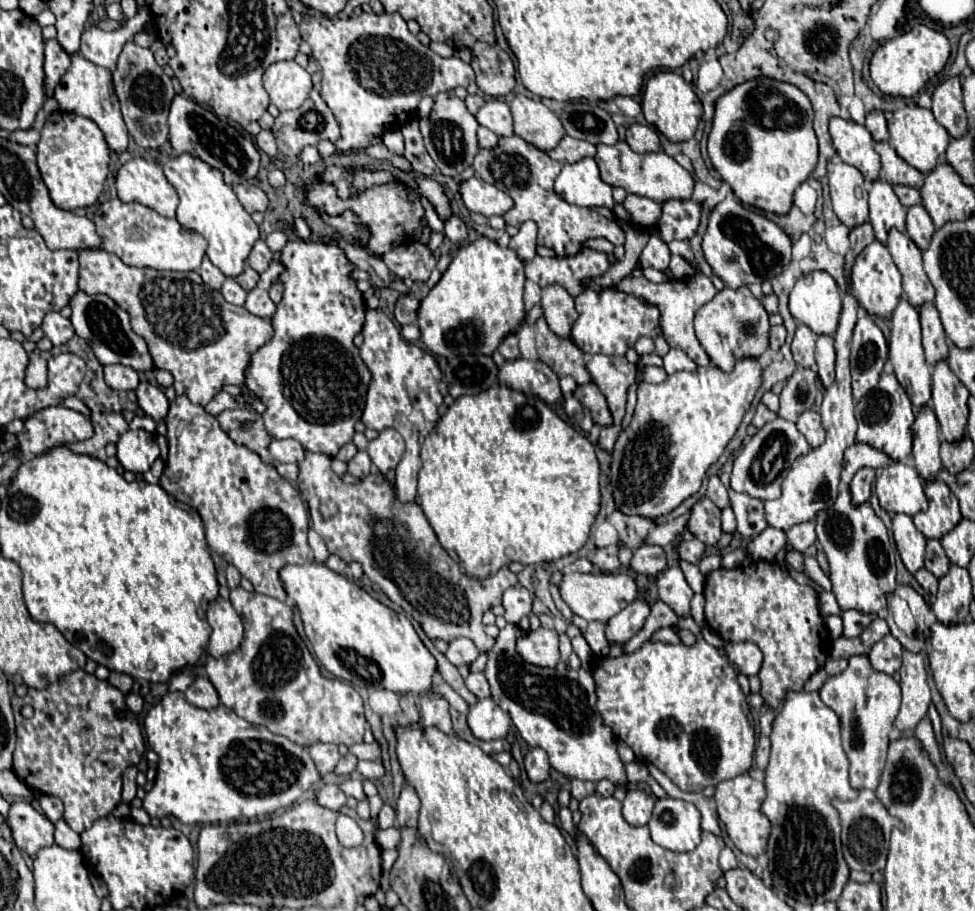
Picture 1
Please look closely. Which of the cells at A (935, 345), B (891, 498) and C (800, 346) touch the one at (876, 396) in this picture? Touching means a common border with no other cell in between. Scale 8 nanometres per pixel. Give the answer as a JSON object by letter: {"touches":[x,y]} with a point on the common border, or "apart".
{"A":"apart","B":{"touches":[899,460]},"C":"apart"}

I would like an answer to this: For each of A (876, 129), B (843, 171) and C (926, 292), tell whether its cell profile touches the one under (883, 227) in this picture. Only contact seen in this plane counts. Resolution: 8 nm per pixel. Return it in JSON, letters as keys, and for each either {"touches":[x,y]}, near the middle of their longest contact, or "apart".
{"A":"apart","B":{"touches":[868,203]},"C":{"touches":[889,233]}}

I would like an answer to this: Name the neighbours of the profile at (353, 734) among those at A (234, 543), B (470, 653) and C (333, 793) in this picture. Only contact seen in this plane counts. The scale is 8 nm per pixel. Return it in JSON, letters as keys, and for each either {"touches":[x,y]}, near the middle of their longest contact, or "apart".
{"A":{"touches":[270,596]},"B":"apart","C":"apart"}

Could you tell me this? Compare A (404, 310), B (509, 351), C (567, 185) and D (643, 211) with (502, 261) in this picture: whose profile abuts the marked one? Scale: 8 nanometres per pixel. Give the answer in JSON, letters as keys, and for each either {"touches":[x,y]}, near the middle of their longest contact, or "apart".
{"A":{"touches":[417,312]},"B":{"touches":[503,337]},"C":"apart","D":"apart"}

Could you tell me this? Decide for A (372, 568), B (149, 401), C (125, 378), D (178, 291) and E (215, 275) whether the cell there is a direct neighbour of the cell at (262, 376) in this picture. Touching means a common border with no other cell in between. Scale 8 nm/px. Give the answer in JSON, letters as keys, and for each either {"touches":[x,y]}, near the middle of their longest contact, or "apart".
{"A":{"touches":[318,452]},"B":"apart","C":"apart","D":{"touches":[257,350]},"E":"apart"}

